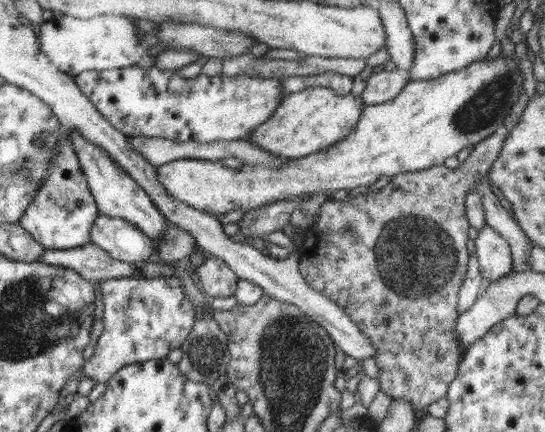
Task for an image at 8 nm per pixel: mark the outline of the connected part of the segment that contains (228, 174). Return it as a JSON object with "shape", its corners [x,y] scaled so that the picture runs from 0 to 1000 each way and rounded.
{"shape":[[[921,120],[908,139],[868,146],[861,155],[826,167],[791,185],[747,188],[736,213],[721,231],[699,241],[670,243],[648,301],[611,338],[558,363],[532,368],[519,384],[501,389],[473,380],[444,377],[437,391],[424,391],[406,375],[369,368],[325,368],[286,387],[286,410],[310,451],[343,472],[358,486],[404,500],[429,486],[468,486],[477,477],[512,465],[549,461],[571,447],[596,447],[609,440],[648,440],[655,431],[684,428],[703,407],[725,407],[736,398],[780,394],[791,384],[813,382],[820,366],[839,352],[879,333],[901,315],[916,292],[923,292],[927,271],[952,220],[960,213],[960,176],[949,150],[949,125],[928,137]]]}

